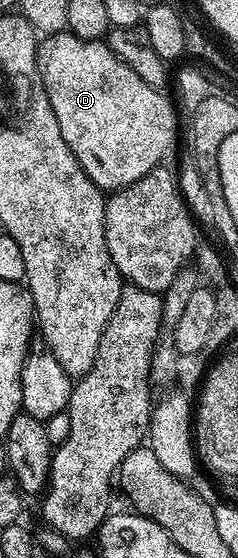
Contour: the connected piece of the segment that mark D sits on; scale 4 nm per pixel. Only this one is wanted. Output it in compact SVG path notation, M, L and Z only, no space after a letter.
M70 31L50 33L38 44L37 62L39 63L41 78L45 84L45 90L49 96L51 111L55 111L55 119L59 119L59 131L63 135L67 147L71 147L75 159L79 159L83 171L99 188L101 188L101 190L116 191L118 189L126 189L131 183L143 179L143 175L147 175L153 169L158 168L158 166L164 162L165 157L171 153L179 137L178 114L175 112L175 109L173 113L172 107L169 106L168 99L164 97L166 94L160 89L147 87L147 83L143 83L143 79L139 79L139 75L135 75L135 71L131 71L131 67L127 67L127 63L123 63L109 50L108 44L106 44L104 40L85 41L83 38L75 36Z

